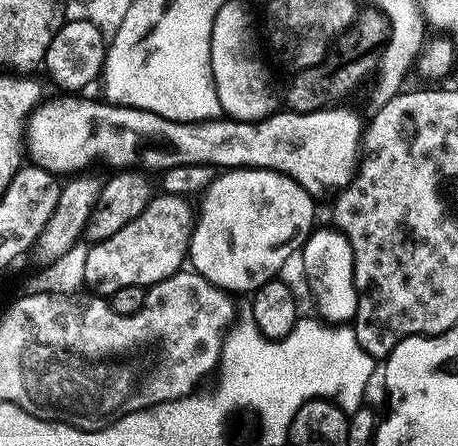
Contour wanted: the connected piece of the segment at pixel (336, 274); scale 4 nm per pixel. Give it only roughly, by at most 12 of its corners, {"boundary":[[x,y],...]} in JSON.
{"boundary":[[312,229],[301,259],[318,317],[352,321],[359,303],[353,248]]}

